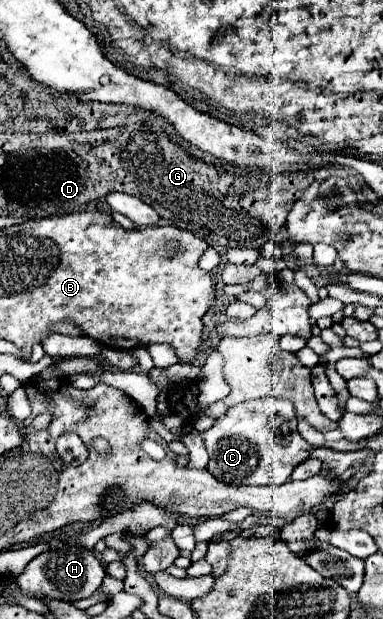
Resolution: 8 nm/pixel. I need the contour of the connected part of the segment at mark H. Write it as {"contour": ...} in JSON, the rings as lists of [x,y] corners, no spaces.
{"contour":[[[64,545],[60,549],[52,549],[46,553],[40,553],[34,561],[26,565],[22,575],[16,577],[18,589],[22,595],[30,595],[40,599],[42,595],[48,599],[58,601],[78,601],[90,597],[106,577],[106,570],[102,562],[98,560],[92,551],[76,547],[76,545]]]}

